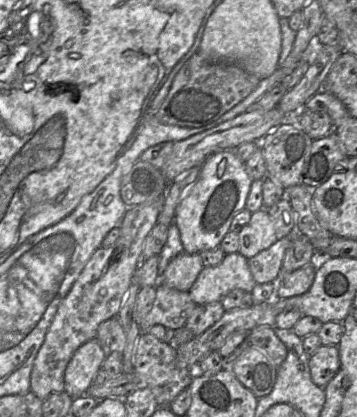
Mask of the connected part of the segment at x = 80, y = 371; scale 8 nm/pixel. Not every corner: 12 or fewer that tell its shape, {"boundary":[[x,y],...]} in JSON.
{"boundary":[[96,338],[80,346],[64,392],[85,395],[107,355]]}

